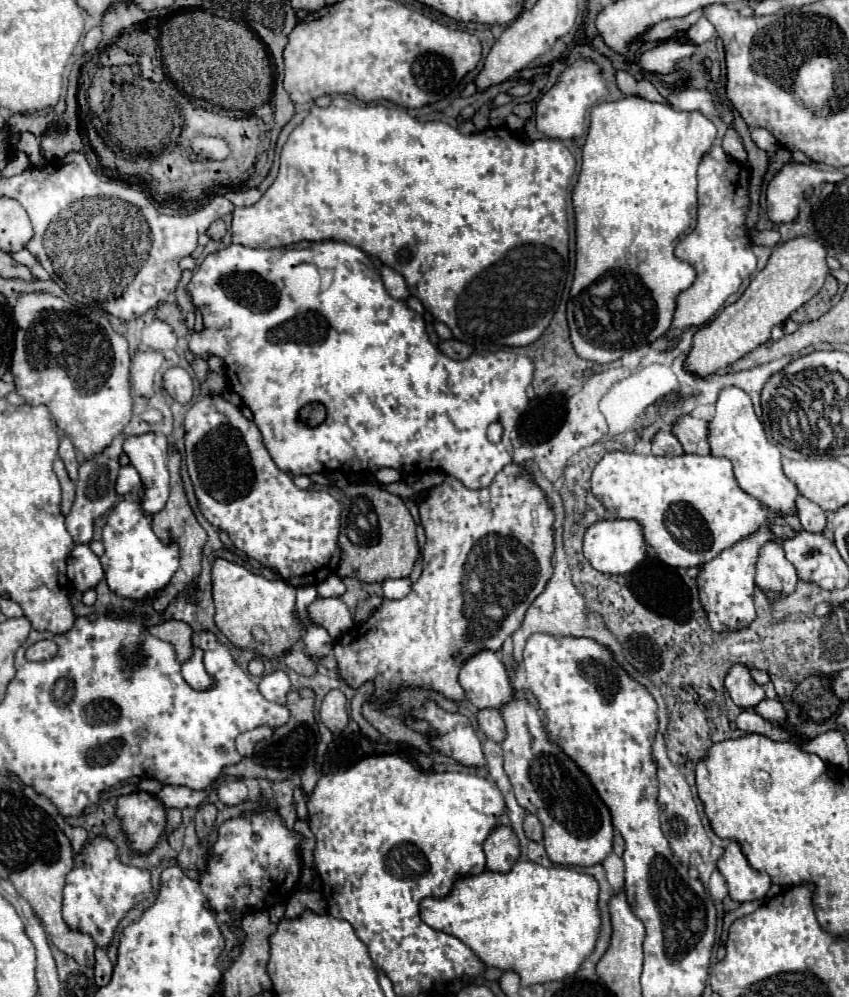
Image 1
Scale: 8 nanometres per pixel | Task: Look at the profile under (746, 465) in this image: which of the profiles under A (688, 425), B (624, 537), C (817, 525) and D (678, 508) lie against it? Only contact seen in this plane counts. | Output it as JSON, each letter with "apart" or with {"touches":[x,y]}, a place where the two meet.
{"A":{"touches":[707,440]},"B":"apart","C":{"touches":[794,504]},"D":{"touches":[736,478]}}

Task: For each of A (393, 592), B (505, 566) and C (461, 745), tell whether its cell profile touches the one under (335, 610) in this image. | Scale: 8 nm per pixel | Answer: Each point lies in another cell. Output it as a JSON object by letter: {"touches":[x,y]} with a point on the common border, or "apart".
{"A":"apart","B":{"touches":[345,633]},"C":"apart"}

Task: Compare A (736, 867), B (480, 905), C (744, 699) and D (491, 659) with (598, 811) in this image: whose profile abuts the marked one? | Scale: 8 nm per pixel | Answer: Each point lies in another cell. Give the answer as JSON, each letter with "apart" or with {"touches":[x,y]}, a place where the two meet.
{"A":"apart","B":{"touches":[565,865]},"C":"apart","D":{"touches":[509,699]}}

